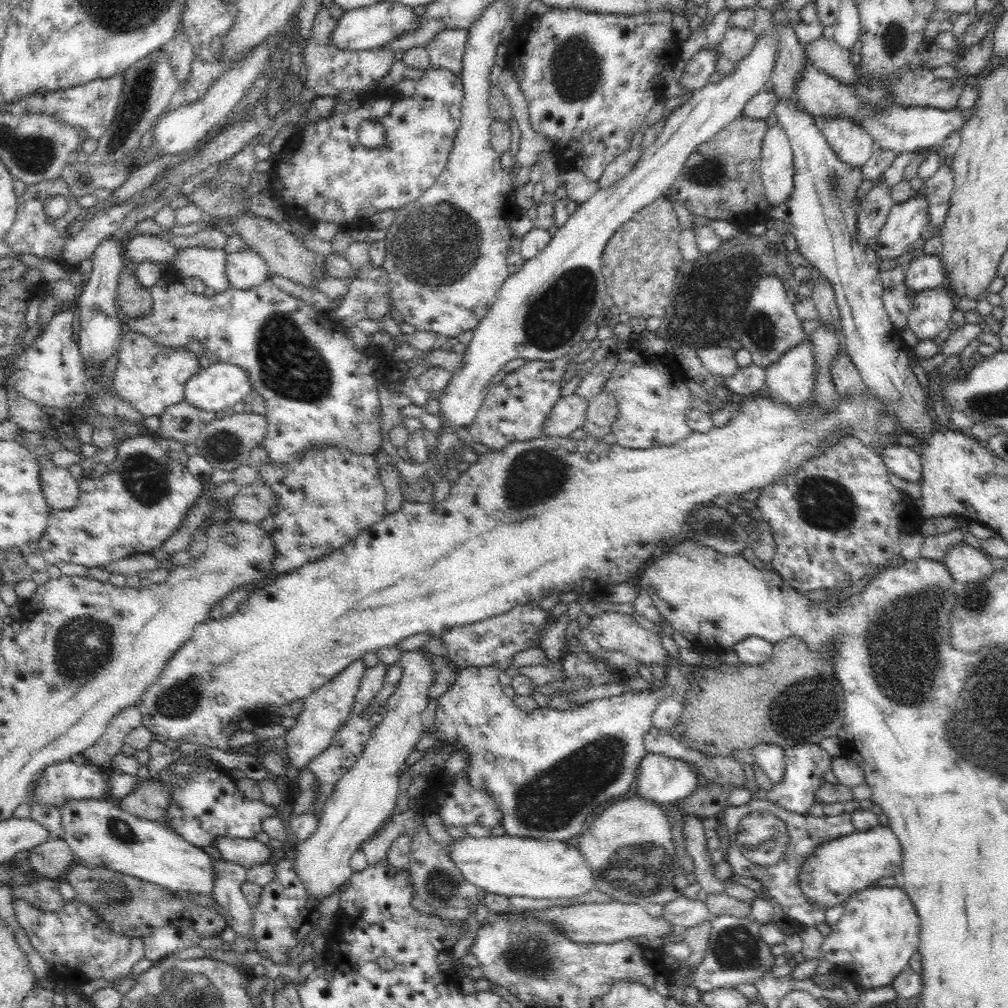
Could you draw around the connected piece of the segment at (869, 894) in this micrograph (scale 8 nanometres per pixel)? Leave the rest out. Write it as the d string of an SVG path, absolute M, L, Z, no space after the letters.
M876 885L848 897L844 906L839 921L832 926L832 932L822 942L823 959L831 963L832 971L858 988L868 990L893 985L898 974L909 966L910 958L919 951L920 919L908 893L903 887Z

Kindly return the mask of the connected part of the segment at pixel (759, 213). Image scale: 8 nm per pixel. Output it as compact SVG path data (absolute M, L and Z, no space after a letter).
M743 115L736 118L710 140L696 146L665 197L680 202L693 216L726 220L740 228L767 221L772 204L764 198L760 174L761 146L766 130L767 120Z

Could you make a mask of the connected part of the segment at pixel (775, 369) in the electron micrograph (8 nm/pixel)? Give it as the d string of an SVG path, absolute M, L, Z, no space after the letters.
M806 338L765 368L763 394L788 407L797 407L808 401L814 384L816 365L812 343Z

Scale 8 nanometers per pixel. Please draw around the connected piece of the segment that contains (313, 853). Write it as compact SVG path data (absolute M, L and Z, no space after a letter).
M416 649L402 652L398 663L402 676L396 690L384 704L386 712L382 722L373 728L371 738L356 764L336 782L317 819L316 832L308 840L299 841L294 846L297 855L292 865L300 877L298 881L310 897L320 901L349 880L354 872L349 865L350 857L394 810L398 796L398 770L414 751L423 733L420 716L428 704L428 688L434 682L432 663Z

